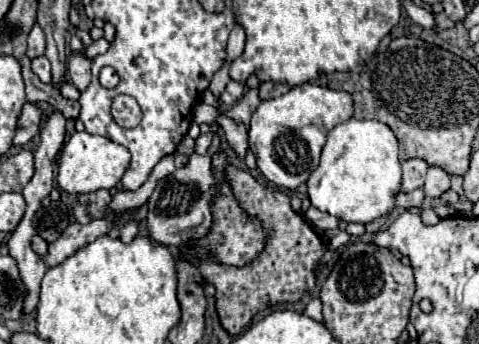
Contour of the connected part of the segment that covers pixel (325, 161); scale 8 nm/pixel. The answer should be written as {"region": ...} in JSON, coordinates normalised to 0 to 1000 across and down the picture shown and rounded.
{"region":[[[731,343],[685,384],[668,477],[643,517],[643,576],[651,599],[718,645],[768,651],[823,610],[835,529],[839,500],[823,384],[789,349]]]}

